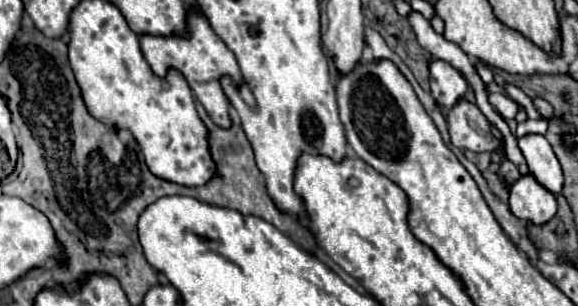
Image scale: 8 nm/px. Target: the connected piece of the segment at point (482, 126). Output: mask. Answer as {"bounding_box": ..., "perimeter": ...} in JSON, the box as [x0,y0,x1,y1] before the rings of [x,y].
{"bounding_box":[447,100,503,152],"perimeter":[[[459,100],[449,110],[447,116],[447,128],[453,146],[461,150],[471,150],[471,152],[493,152],[503,146],[501,140],[497,140],[491,134],[489,120],[483,116],[483,112],[477,108],[477,104],[469,100]]]}

